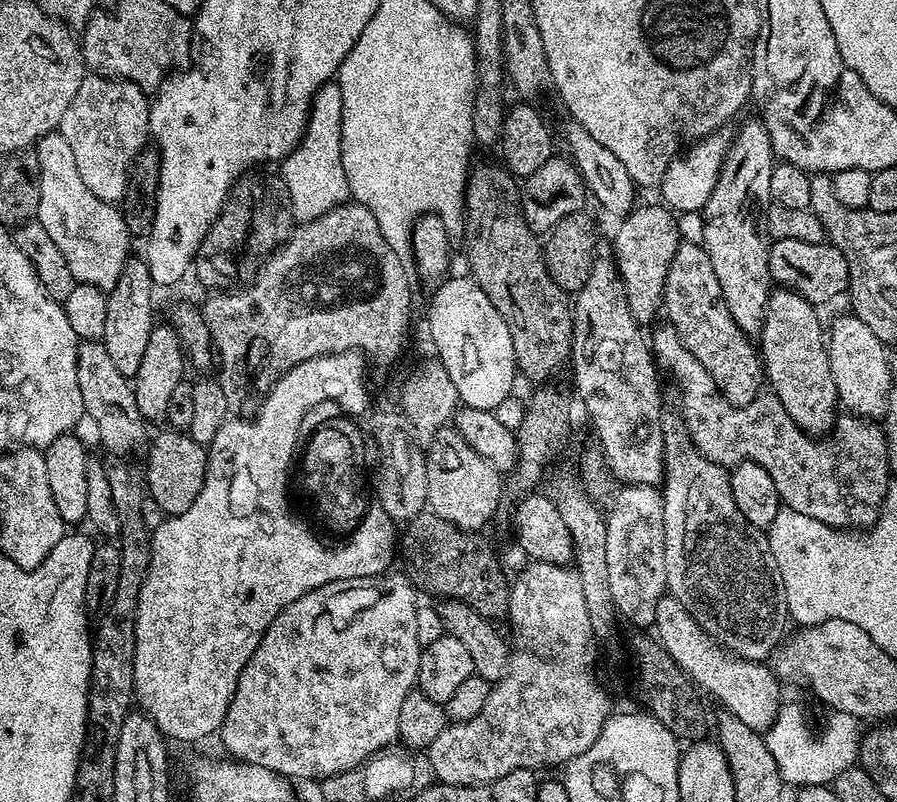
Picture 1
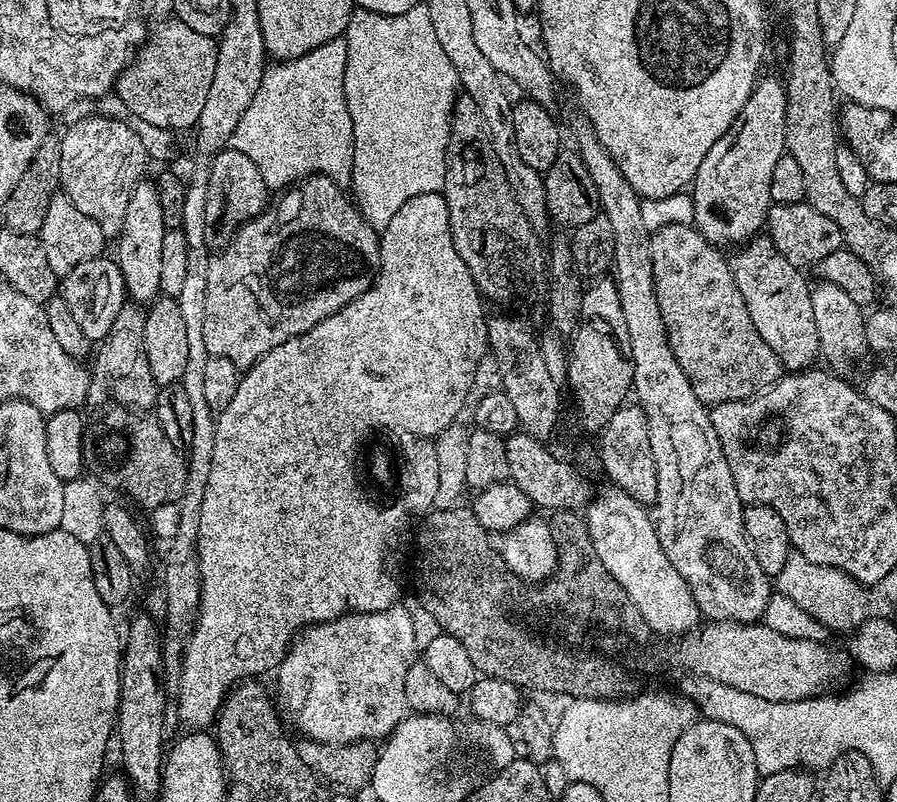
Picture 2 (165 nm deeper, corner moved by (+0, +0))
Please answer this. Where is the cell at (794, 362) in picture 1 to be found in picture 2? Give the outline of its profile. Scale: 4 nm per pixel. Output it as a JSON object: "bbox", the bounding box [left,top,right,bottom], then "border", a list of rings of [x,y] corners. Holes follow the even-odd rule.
{"bbox":[730,234,821,373],"border":[[[757,234],[747,244],[737,247],[730,256],[734,282],[742,294],[742,302],[746,302],[746,310],[750,310],[750,322],[754,322],[754,330],[762,334],[766,346],[774,350],[780,360],[781,369],[789,373],[803,372],[811,369],[815,360],[821,359],[820,343],[818,342],[818,325],[814,322],[814,306],[810,306],[812,288],[804,281],[804,276],[797,265],[782,258],[782,250],[774,246],[772,239],[766,234]]]}

